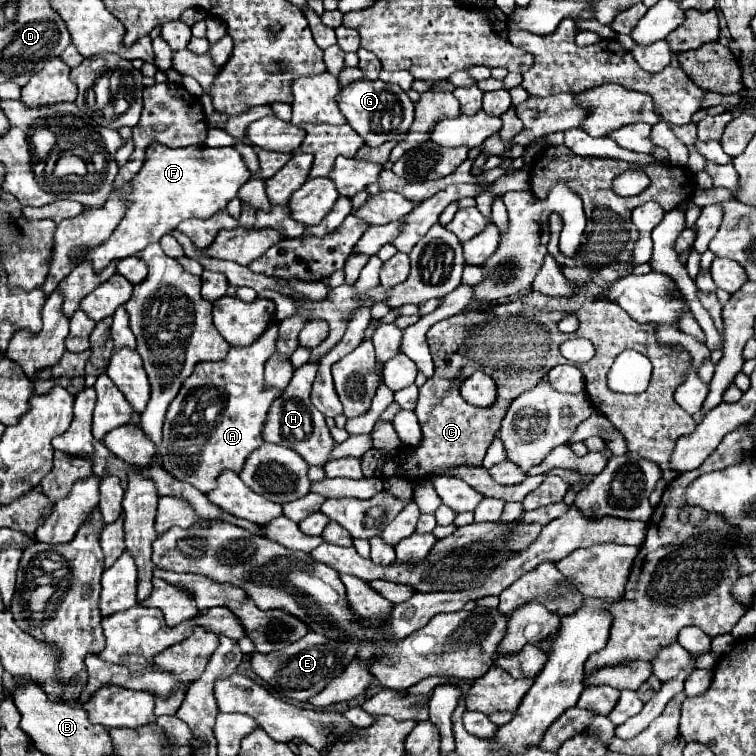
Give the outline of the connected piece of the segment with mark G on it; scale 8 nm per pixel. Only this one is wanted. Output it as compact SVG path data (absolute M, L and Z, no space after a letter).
M359 79L339 91L337 103L339 103L339 109L345 115L347 123L363 137L363 141L369 147L395 139L401 133L407 133L409 127L413 125L413 101L395 83L385 83L381 79L377 79L377 81Z

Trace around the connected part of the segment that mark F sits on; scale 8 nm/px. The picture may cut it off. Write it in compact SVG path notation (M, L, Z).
M153 143L147 147L147 157L141 171L131 181L125 217L105 243L99 245L99 249L85 253L83 259L89 259L93 269L99 273L109 265L109 261L139 253L149 243L155 243L163 235L171 233L185 219L209 219L213 213L223 211L227 203L237 197L237 191L247 183L247 177L251 177L251 171L233 147L191 145L171 149L161 143Z

